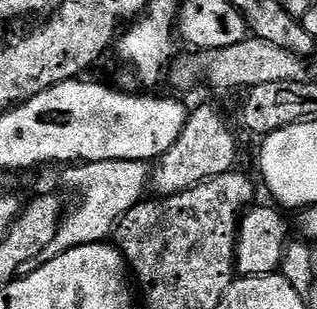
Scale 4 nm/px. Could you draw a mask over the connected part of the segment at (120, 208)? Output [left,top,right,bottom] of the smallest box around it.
[18,159,152,277]

